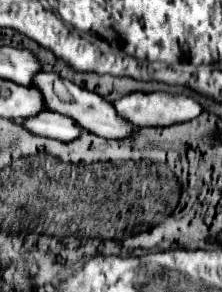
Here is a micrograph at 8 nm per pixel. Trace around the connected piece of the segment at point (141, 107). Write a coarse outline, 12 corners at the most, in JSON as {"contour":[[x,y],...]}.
{"contour":[[128,93],[114,107],[136,127],[192,121],[188,95]]}

